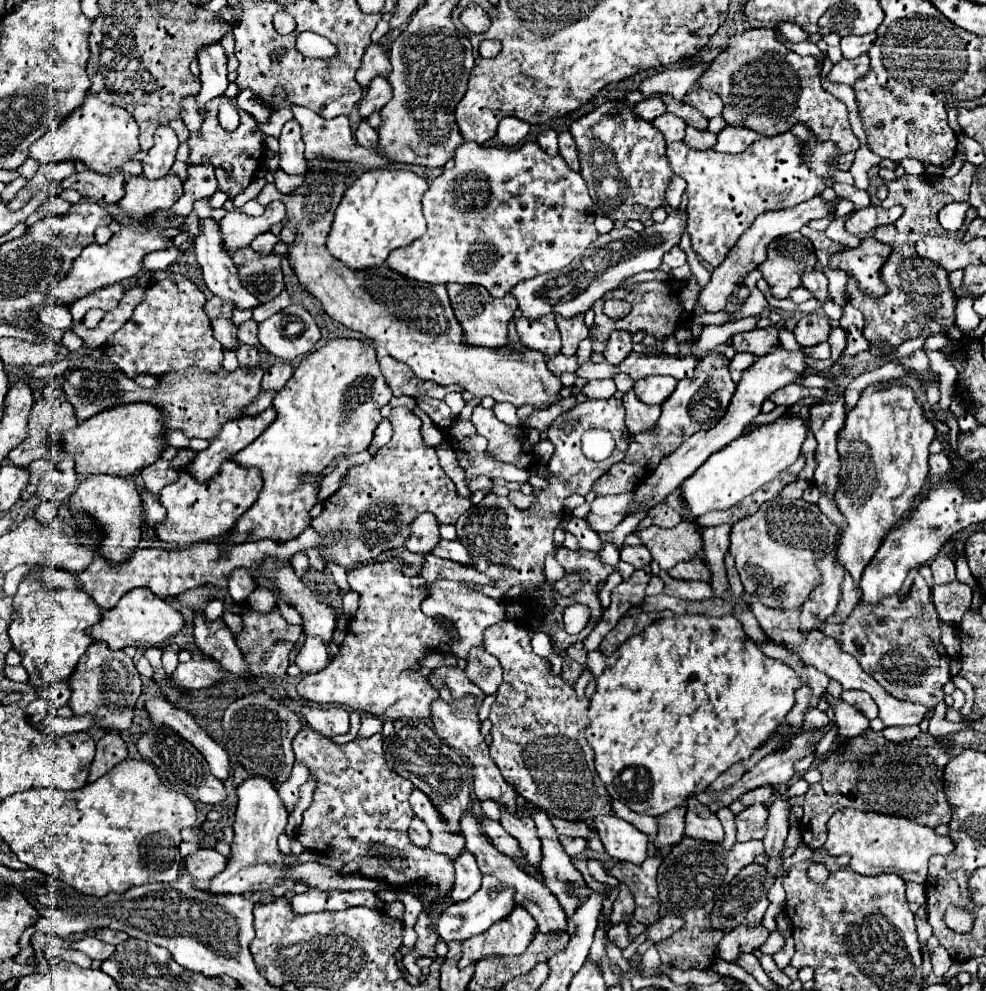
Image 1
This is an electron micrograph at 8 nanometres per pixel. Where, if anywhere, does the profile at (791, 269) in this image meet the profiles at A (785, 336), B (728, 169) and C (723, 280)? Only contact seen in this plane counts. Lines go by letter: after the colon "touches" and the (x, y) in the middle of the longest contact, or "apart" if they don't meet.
A: apart
B: apart
C: touches (771, 242)

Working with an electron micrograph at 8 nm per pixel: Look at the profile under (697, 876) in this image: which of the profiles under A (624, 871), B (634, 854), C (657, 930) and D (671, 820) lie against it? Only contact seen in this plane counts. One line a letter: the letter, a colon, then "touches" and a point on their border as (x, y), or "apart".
A: touches (657, 887)
B: apart
C: touches (678, 929)
D: touches (675, 844)

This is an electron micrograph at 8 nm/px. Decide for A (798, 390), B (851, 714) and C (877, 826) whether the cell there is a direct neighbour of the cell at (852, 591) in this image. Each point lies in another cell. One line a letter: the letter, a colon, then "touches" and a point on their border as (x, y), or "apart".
A: apart
B: apart
C: apart

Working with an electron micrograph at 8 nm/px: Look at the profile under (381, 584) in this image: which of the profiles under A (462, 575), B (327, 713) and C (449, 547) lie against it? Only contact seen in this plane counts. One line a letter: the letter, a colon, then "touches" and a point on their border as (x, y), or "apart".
A: touches (424, 579)
B: touches (328, 705)
C: apart

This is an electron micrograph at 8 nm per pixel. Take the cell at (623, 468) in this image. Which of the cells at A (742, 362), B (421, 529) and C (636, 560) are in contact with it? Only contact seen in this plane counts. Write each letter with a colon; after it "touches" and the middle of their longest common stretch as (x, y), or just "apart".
A: touches (730, 374)
B: apart
C: apart

